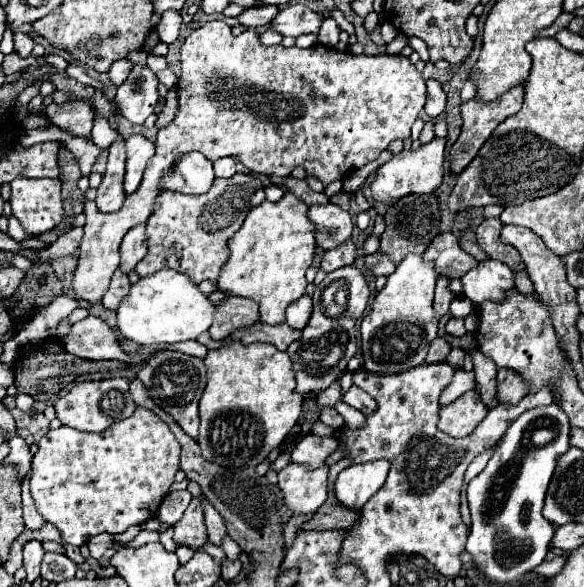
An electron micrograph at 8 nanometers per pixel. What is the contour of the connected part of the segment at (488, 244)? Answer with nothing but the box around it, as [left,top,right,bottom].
[476,218,524,270]

